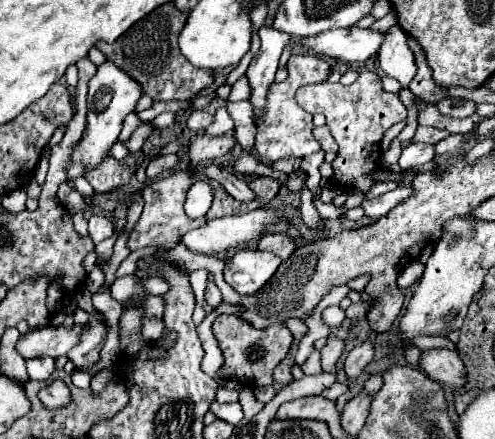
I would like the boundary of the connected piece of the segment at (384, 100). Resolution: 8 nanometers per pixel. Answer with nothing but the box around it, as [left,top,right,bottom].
[296,71,406,193]

